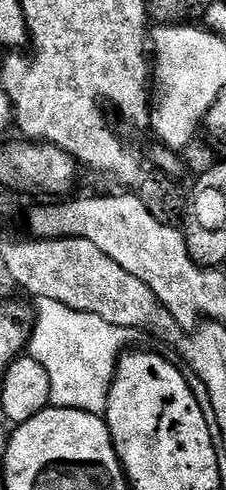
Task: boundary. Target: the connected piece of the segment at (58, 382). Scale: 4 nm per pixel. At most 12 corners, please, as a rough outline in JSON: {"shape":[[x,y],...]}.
{"shape":[[38,299],[51,406],[102,415],[140,331]]}

